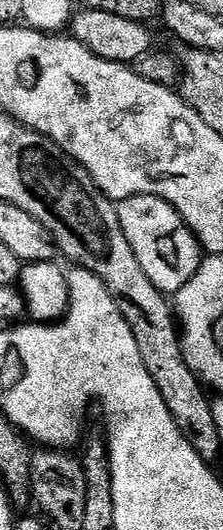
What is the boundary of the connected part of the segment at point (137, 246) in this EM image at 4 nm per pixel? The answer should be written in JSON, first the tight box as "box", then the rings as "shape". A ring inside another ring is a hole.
{"box":[117,194,204,294],"shape":[[[145,194],[129,196],[127,200],[117,205],[117,210],[120,226],[124,230],[124,238],[128,238],[128,246],[132,246],[132,254],[136,254],[136,262],[140,262],[144,274],[152,278],[152,286],[156,286],[167,294],[177,294],[194,277],[204,259],[202,245],[195,238],[194,231],[187,226],[180,213],[169,202],[161,200],[159,196]]]}

